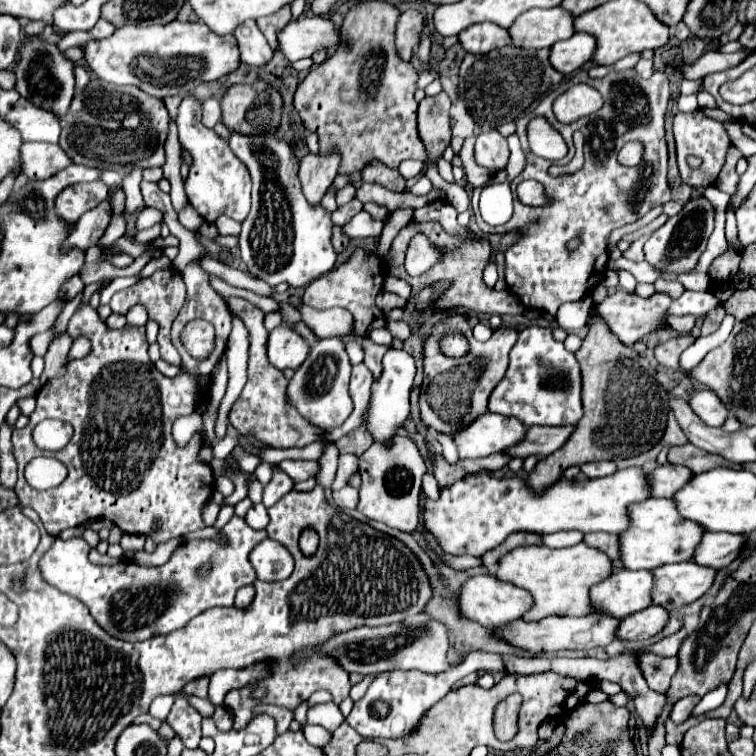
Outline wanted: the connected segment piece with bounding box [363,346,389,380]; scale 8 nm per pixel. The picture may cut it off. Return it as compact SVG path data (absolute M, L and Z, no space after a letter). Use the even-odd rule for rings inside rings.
M367 346L367 352L365 352L365 364L369 366L369 370L373 372L373 378L377 380L379 376L381 376L381 358L383 358L383 354L387 352L389 347L387 346L377 346L375 350L373 348L369 348Z

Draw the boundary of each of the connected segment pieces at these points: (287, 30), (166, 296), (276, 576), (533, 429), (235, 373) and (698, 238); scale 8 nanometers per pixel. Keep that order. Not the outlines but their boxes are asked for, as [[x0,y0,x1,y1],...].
[[277,16,341,62],[111,272,183,366],[249,538,293,580],[507,426,573,458],[215,318,249,440],[643,198,713,274]]

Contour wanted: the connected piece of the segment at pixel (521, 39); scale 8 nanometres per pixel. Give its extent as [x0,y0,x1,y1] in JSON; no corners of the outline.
[507,6,575,50]

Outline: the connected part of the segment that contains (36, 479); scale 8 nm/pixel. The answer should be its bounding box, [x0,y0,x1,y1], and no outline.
[25,458,67,490]

